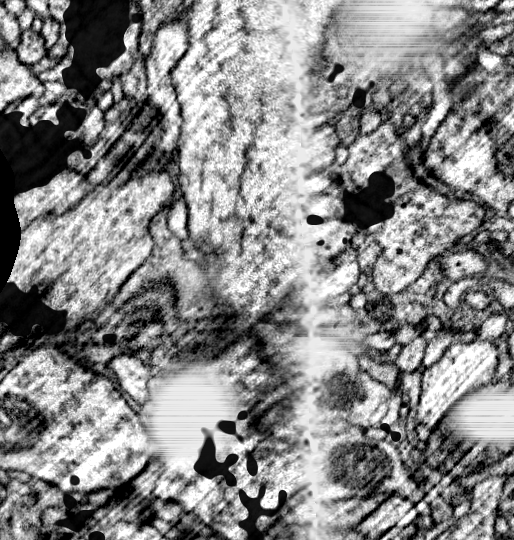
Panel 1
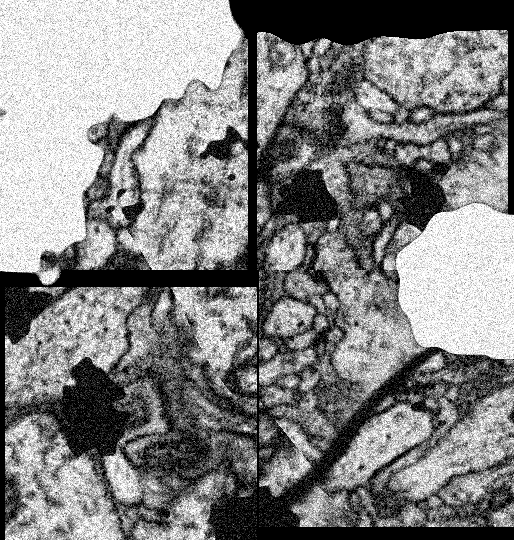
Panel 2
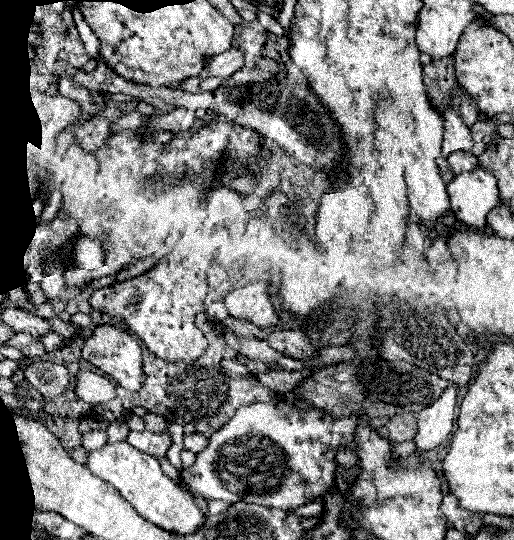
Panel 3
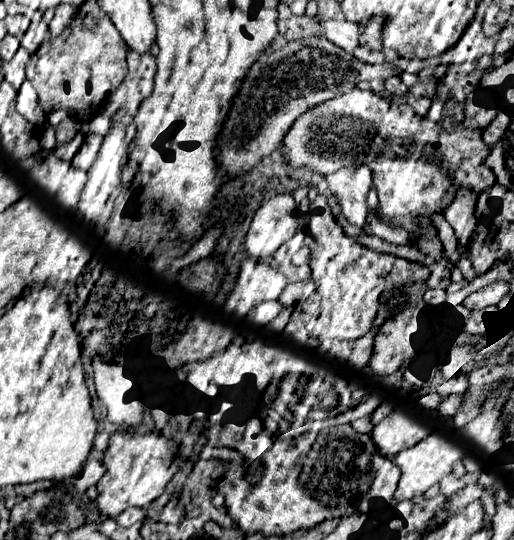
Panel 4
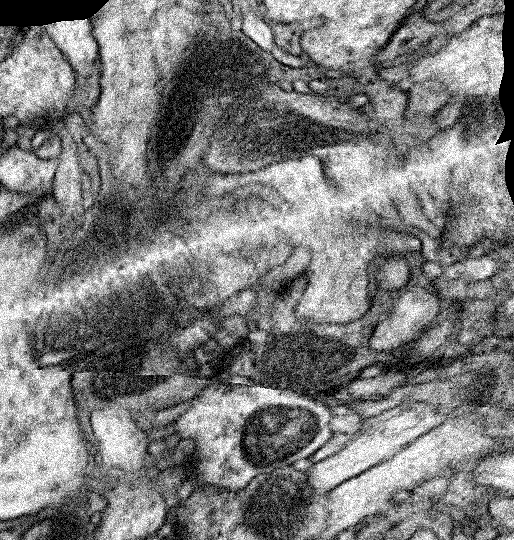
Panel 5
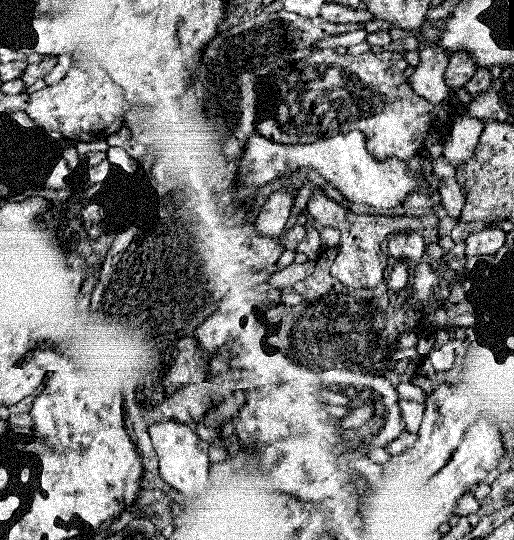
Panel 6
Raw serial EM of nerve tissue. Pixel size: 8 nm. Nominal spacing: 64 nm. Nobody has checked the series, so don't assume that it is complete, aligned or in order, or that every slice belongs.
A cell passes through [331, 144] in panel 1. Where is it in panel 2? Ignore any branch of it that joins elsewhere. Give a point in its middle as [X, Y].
[284, 258]

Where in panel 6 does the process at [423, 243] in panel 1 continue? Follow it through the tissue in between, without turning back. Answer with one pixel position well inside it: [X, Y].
[361, 262]

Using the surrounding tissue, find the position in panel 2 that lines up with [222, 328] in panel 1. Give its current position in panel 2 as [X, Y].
[208, 434]

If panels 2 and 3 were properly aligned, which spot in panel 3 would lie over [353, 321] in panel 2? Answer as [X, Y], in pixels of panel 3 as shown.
[181, 310]

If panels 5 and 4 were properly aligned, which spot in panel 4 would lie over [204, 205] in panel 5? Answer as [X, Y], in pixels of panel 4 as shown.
[266, 201]

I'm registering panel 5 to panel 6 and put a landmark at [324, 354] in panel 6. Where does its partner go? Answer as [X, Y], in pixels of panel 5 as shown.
[278, 382]

